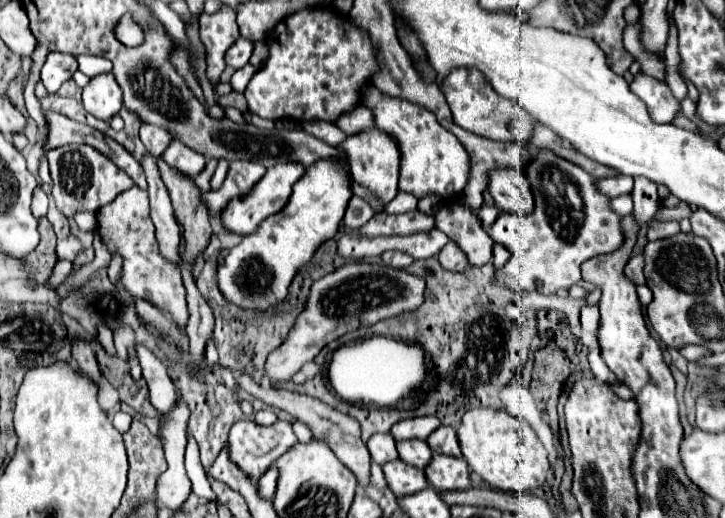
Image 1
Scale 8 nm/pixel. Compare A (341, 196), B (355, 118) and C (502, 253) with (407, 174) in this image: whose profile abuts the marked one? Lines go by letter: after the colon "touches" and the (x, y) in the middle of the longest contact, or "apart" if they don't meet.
A: apart
B: touches (372, 113)
C: apart

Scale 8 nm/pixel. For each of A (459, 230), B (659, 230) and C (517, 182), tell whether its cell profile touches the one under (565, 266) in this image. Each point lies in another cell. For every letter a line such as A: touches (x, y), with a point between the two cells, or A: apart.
A: touches (489, 236)
B: apart
C: touches (530, 191)

